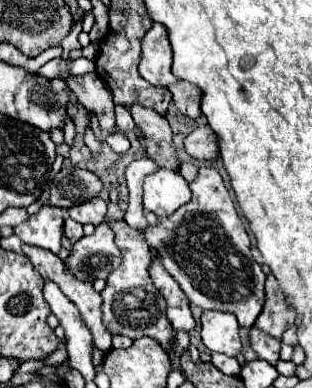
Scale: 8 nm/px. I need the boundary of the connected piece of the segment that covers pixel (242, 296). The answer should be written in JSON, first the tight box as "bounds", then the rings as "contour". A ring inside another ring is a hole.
{"bounds":[144,167,266,327],"contour":[[[200,167],[200,173],[190,183],[190,189],[192,189],[192,199],[190,203],[186,203],[186,207],[180,207],[174,215],[160,219],[158,225],[144,229],[146,241],[162,257],[166,271],[178,281],[190,303],[198,305],[204,311],[214,309],[214,311],[232,313],[236,315],[240,327],[252,327],[262,311],[266,275],[262,273],[262,267],[254,261],[250,253],[250,237],[242,225],[242,219],[236,213],[234,201],[230,199],[230,193],[224,187],[222,177],[214,167]]]}

